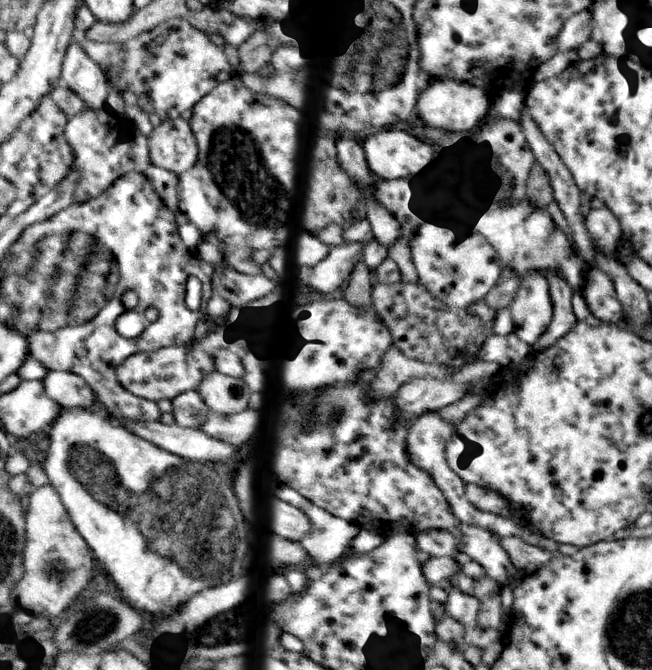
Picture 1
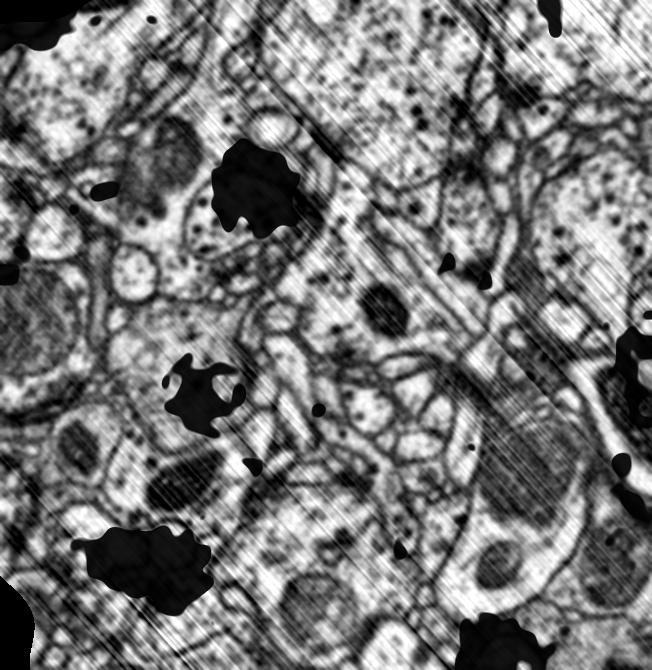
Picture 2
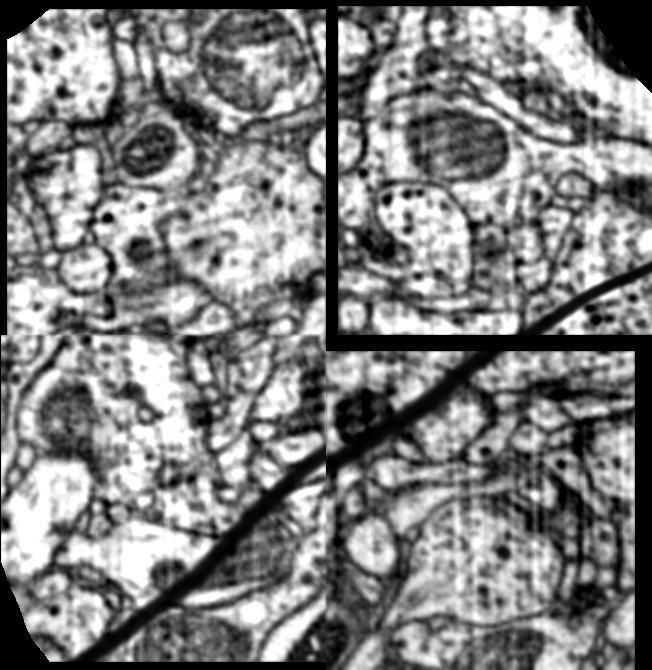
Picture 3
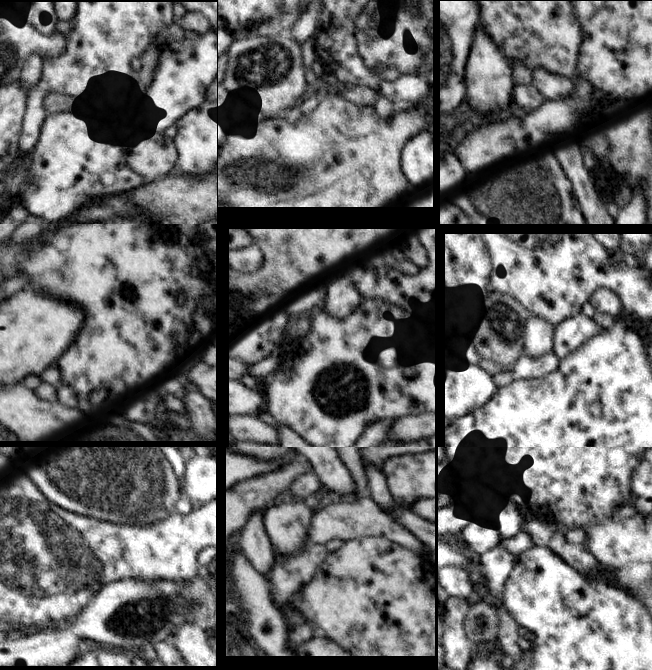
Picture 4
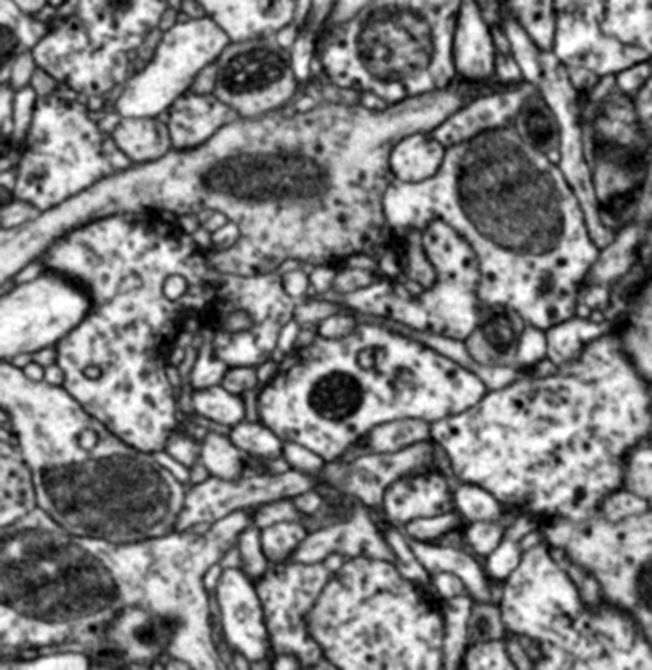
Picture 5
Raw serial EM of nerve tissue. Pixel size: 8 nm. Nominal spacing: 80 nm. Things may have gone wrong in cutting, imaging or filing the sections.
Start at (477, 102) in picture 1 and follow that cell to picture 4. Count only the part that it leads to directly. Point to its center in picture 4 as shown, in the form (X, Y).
(489, 81)

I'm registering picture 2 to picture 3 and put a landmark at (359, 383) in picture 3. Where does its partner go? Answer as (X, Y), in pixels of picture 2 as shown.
(352, 303)

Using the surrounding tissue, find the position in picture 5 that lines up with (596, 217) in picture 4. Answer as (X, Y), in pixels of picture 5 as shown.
(601, 232)

